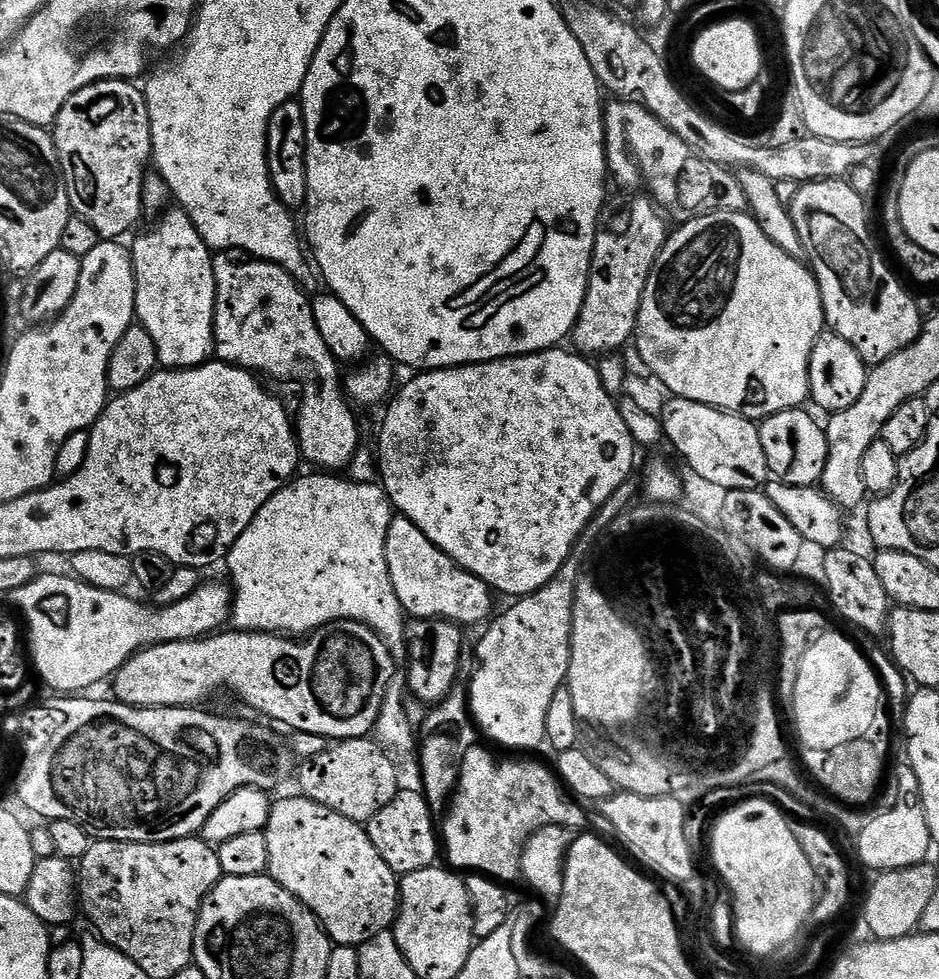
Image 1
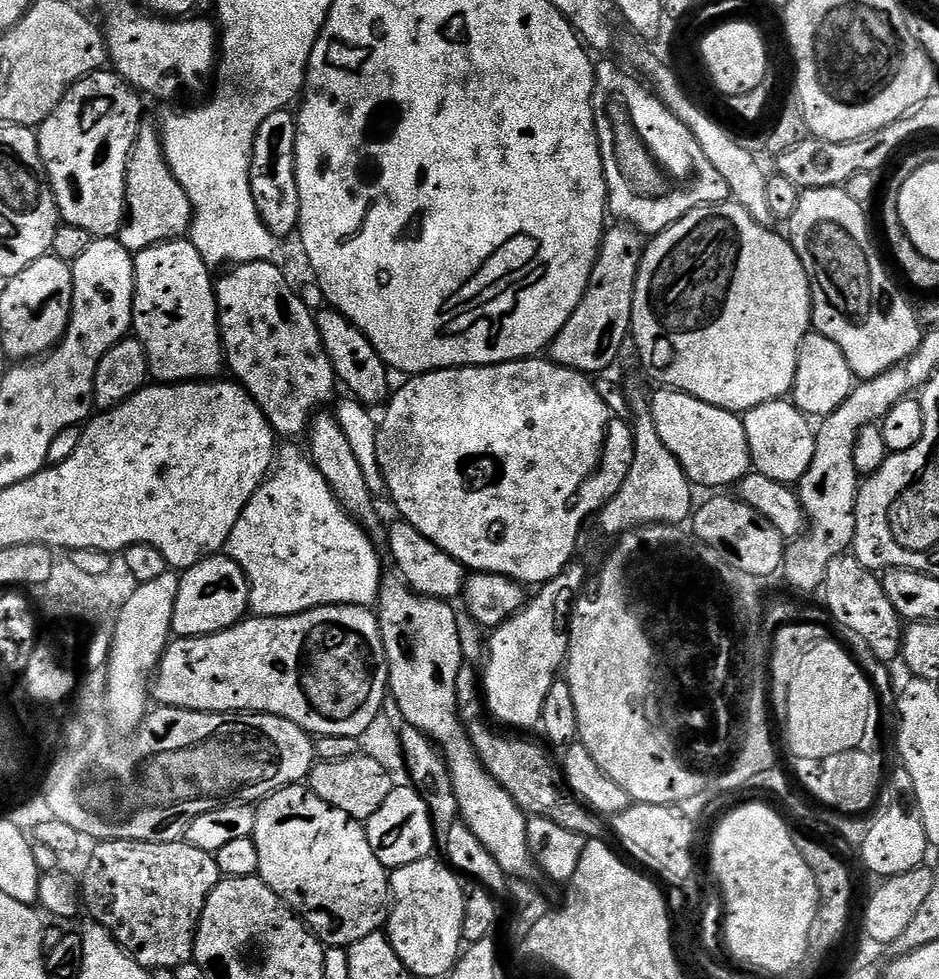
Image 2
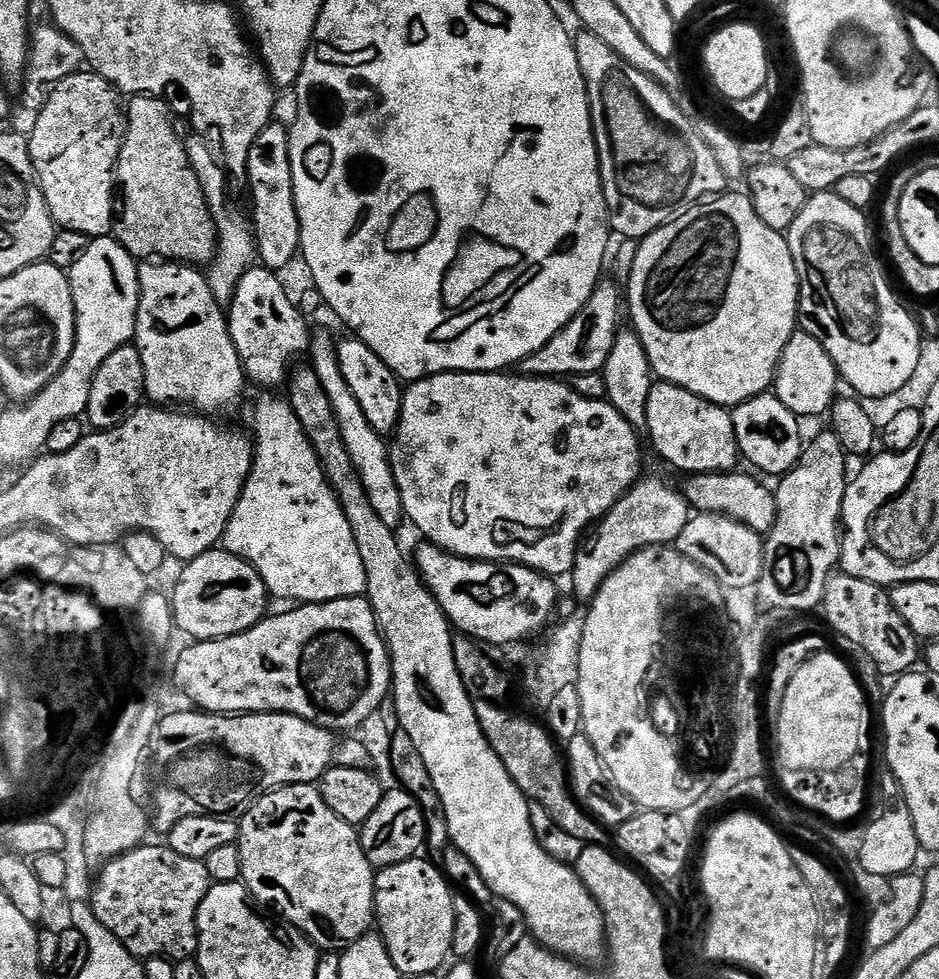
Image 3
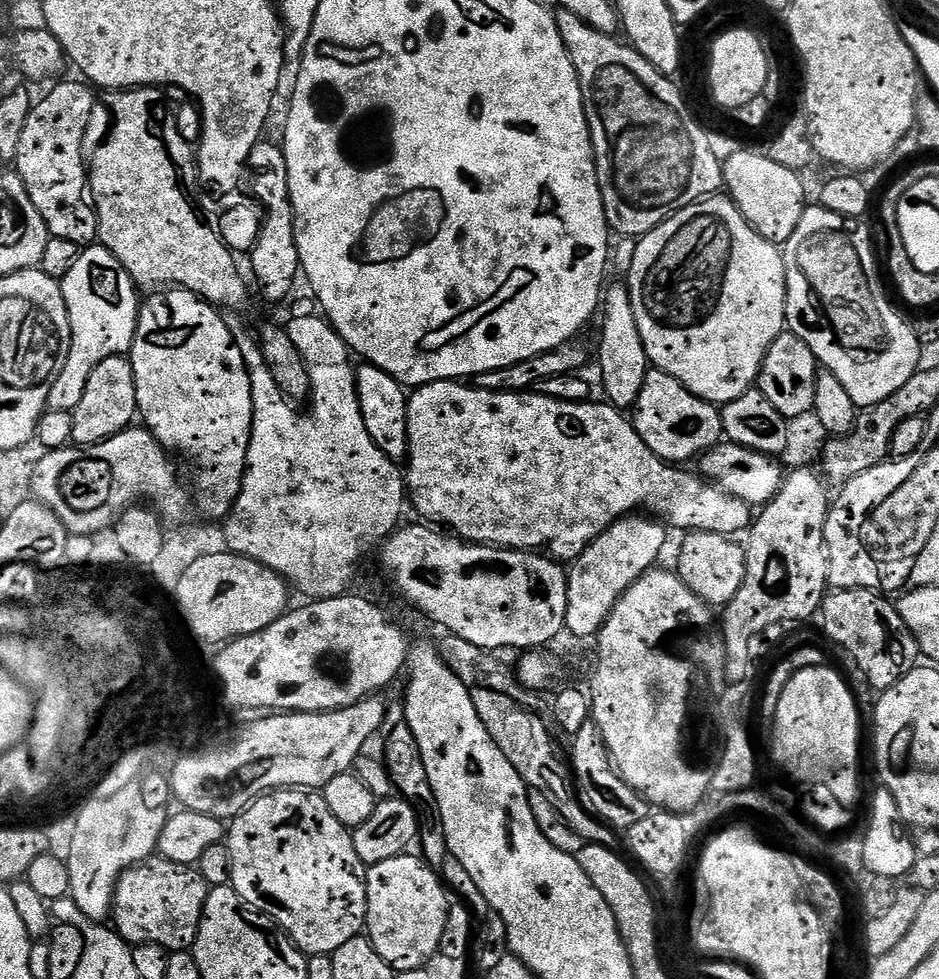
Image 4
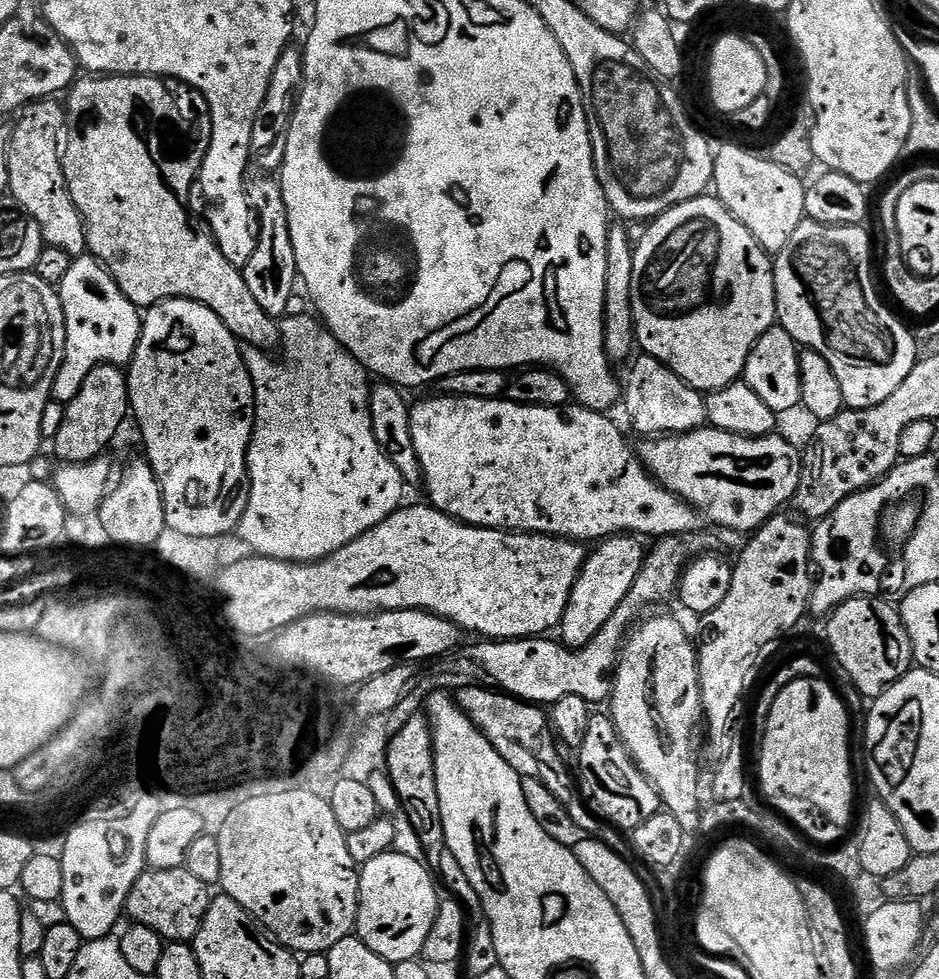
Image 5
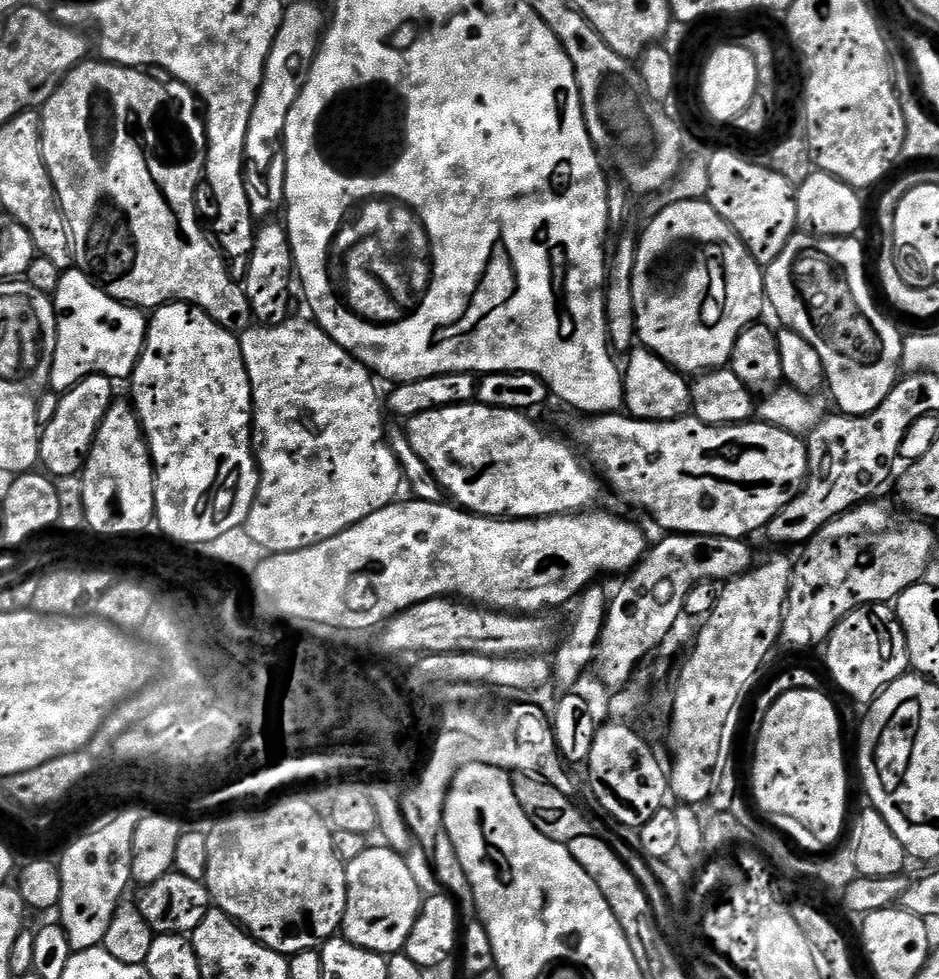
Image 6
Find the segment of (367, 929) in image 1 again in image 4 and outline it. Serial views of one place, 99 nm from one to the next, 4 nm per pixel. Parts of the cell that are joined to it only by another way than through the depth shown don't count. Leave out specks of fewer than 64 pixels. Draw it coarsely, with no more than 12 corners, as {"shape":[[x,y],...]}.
{"shape":[[316,790],[227,825],[230,887],[309,957],[365,931],[368,868]]}

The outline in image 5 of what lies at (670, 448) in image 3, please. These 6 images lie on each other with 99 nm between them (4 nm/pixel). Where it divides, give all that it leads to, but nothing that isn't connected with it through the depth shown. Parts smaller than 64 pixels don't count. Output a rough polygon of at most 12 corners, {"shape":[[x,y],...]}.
{"shape":[[647,354],[622,384],[641,437],[705,427],[705,397]]}

